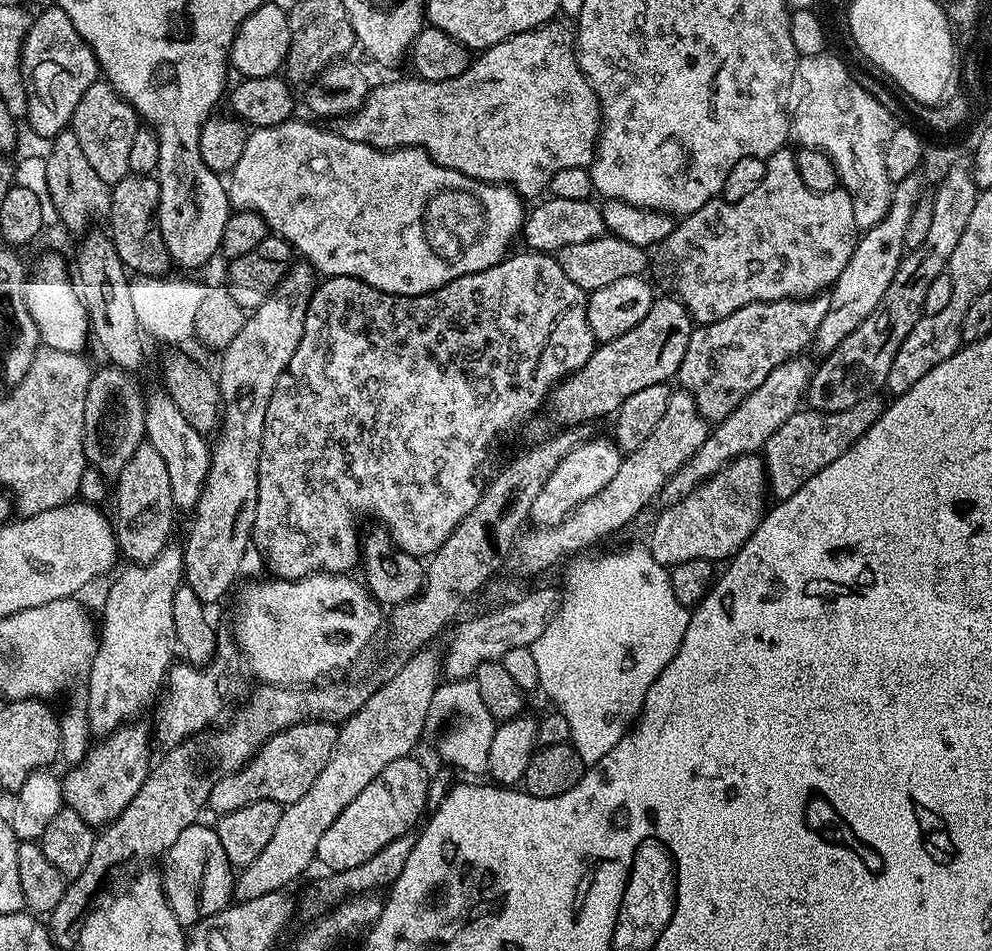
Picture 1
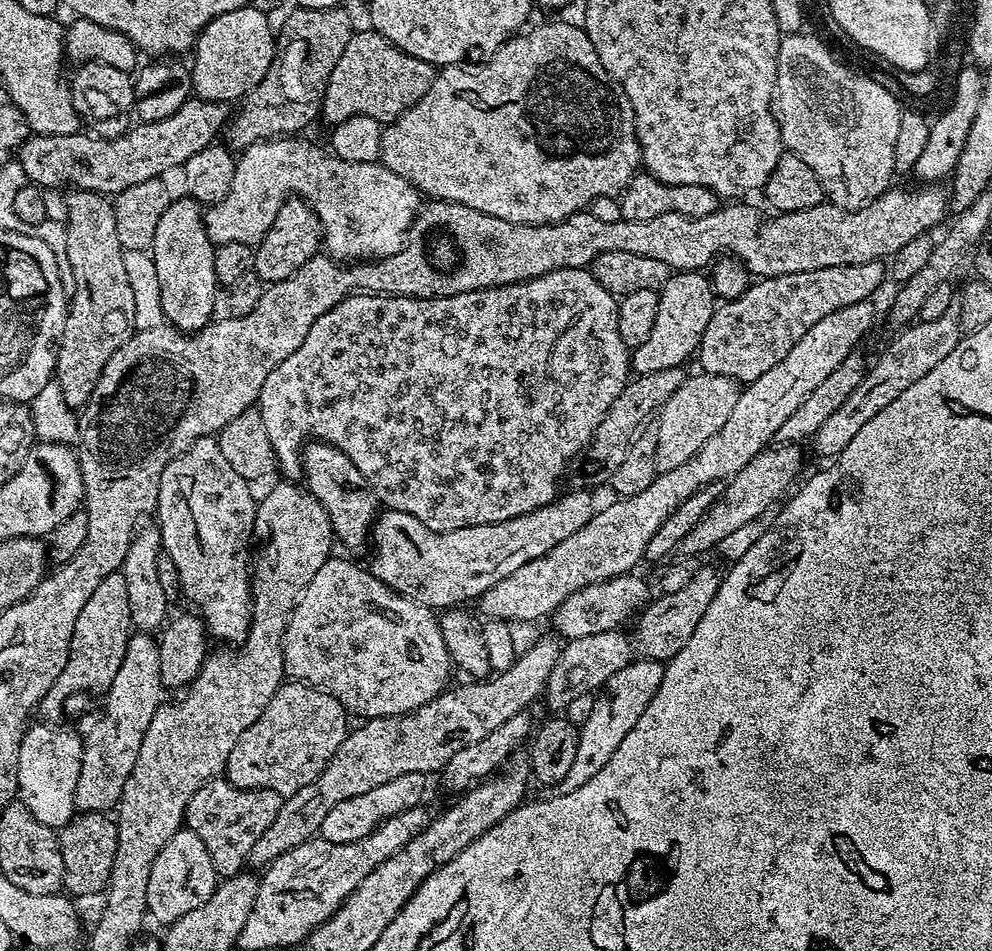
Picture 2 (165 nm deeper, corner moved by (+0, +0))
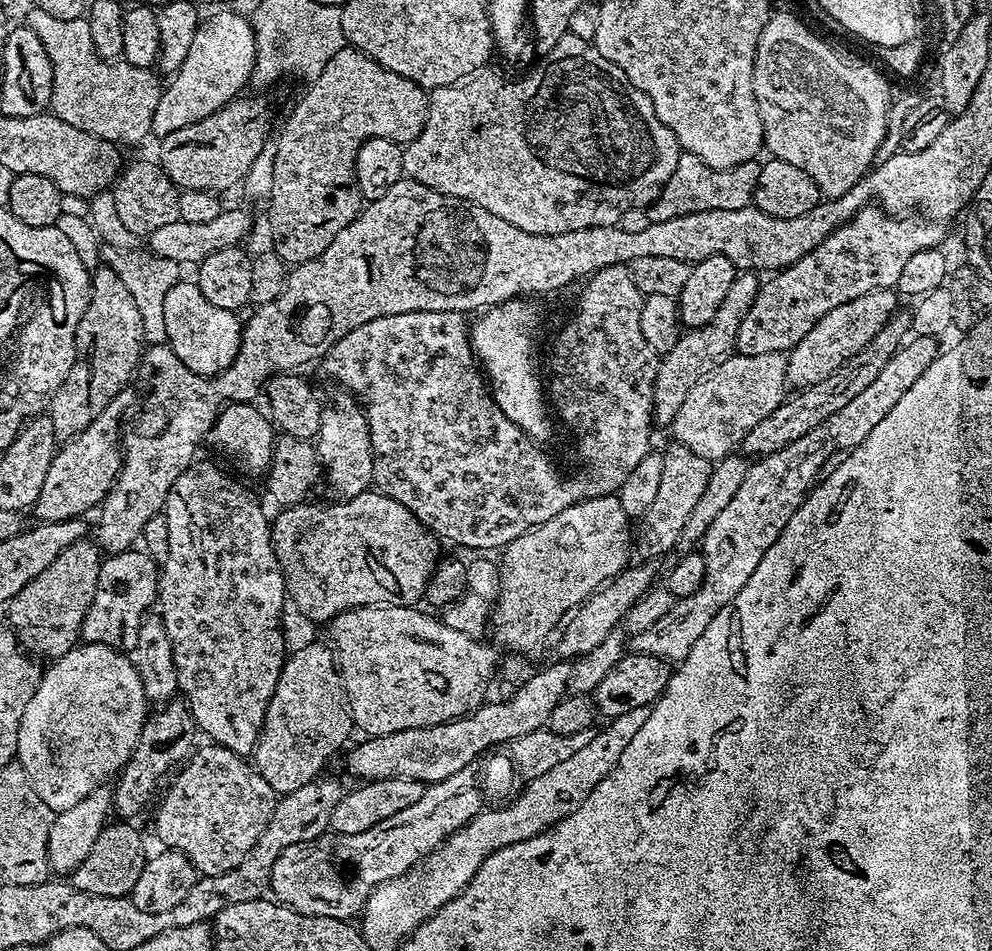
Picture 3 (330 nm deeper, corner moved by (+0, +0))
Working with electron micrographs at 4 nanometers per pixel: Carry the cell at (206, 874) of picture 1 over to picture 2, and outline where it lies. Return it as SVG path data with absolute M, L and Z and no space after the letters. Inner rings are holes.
M187 826L181 827L174 838L170 838L170 842L158 850L158 858L154 858L150 866L150 882L146 882L148 916L163 926L171 926L184 914L190 914L190 910L198 910L198 906L202 906L202 902L214 894L217 883L216 867L210 858L210 850L206 850L198 834L194 834Z

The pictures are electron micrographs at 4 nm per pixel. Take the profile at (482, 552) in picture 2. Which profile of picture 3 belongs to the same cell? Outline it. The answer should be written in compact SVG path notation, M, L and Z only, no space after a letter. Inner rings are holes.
M369 490L349 500L319 508L312 503L294 504L280 510L271 521L272 545L284 571L287 595L308 620L332 620L339 612L393 604L412 606L423 597L428 579L441 559L441 541L428 531L406 506L379 490Z

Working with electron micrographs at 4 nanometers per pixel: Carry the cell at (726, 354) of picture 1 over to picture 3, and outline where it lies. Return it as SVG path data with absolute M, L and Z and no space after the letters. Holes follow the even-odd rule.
M879 206L863 208L852 220L840 228L836 228L830 238L826 238L810 254L798 258L789 268L781 268L779 272L769 275L761 283L758 294L754 298L754 306L746 310L746 318L742 318L742 326L738 326L738 338L736 339L736 352L742 356L754 354L774 354L775 352L789 353L810 330L830 310L838 310L838 306L846 306L846 302L854 302L862 294L870 294L875 288L895 289L902 270L906 267L918 250L930 250L940 248L944 240L943 223L929 220L919 214L896 215L889 214Z

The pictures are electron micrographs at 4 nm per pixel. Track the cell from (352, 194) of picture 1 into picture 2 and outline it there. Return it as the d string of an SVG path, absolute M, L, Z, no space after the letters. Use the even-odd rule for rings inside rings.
M304 138L260 140L239 153L230 192L224 200L211 205L204 212L204 225L212 243L217 246L226 242L253 246L259 244L266 230L274 226L278 210L282 210L287 200L296 197L306 201L318 214L320 224L324 227L322 244L327 255L340 262L367 262L393 256L404 243L408 229L416 221L416 213L422 207L422 193L409 180L394 174L394 170L390 170L385 164L346 162L331 151L323 152L318 145L300 139Z

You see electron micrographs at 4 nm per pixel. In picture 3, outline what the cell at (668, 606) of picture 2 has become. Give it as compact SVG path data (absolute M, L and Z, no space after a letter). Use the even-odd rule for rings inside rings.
M912 336L901 348L882 366L882 371L878 373L878 378L854 398L854 402L849 402L847 406L842 406L838 414L830 414L822 426L814 426L810 434L802 434L798 442L790 442L782 450L778 450L769 456L761 456L749 467L746 474L746 482L738 486L738 494L730 498L730 502L710 522L710 530L706 530L702 541L702 551L706 562L706 578L694 594L686 598L676 600L672 605L670 614L663 618L658 618L654 626L647 630L635 633L630 640L630 648L633 653L650 654L669 662L679 662L685 660L690 654L690 646L706 634L706 626L710 626L710 618L722 610L736 597L738 590L750 582L750 574L754 574L754 569L758 567L758 562L762 562L762 554L778 542L786 522L794 518L794 510L803 502L810 489L817 483L818 475L816 471L831 458L835 452L847 454L852 449L857 448L894 410L894 405L902 399L902 394L922 378L926 371L926 366L934 362L938 355L937 337L934 336Z

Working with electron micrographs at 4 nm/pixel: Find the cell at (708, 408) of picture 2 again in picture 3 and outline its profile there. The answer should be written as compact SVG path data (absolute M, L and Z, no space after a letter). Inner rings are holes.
M782 352L753 356L733 354L729 360L722 362L722 366L718 366L718 370L699 380L690 394L686 394L686 402L682 402L670 425L670 432L676 435L673 436L675 443L686 446L694 450L694 454L713 462L721 460L723 456L733 455L739 449L742 438L746 438L746 434L750 434L750 430L754 430L754 426L758 426L758 422L762 422L766 414L774 414L774 410L778 410L778 406L786 399L784 388L789 387L787 365L787 355Z

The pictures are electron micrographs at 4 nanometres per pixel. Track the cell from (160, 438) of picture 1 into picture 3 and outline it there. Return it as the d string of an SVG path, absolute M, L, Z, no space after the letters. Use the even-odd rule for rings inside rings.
M193 463L170 486L170 494L164 503L163 514L169 530L169 560L159 569L158 615L164 621L166 633L169 634L170 646L173 647L174 666L177 668L177 686L179 695L192 711L197 729L204 732L209 741L220 744L226 750L234 750L242 757L255 753L256 743L266 718L266 710L270 706L270 698L274 698L274 686L278 686L278 678L282 674L282 666L286 659L284 652L284 632L280 629L280 619L284 616L284 600L286 604L286 585L284 571L276 557L272 545L272 526L270 516L264 513L262 505L248 488L243 488L232 476L227 476L220 468L212 464Z

